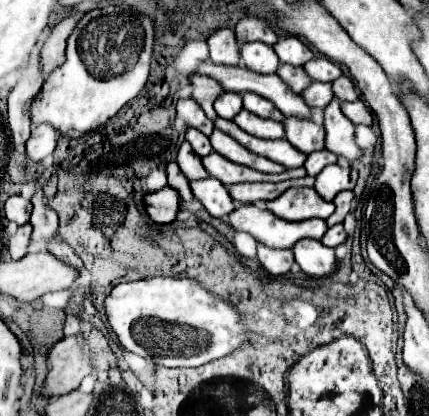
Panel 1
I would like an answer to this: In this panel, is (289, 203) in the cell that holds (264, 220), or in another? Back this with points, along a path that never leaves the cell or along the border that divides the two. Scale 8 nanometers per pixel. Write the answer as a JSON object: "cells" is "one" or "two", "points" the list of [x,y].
{"cells":"two","points":[[267,208],[274,215],[277,215],[282,219],[286,219],[286,221],[296,222],[303,221],[304,219],[313,218],[320,218],[326,220]]}

